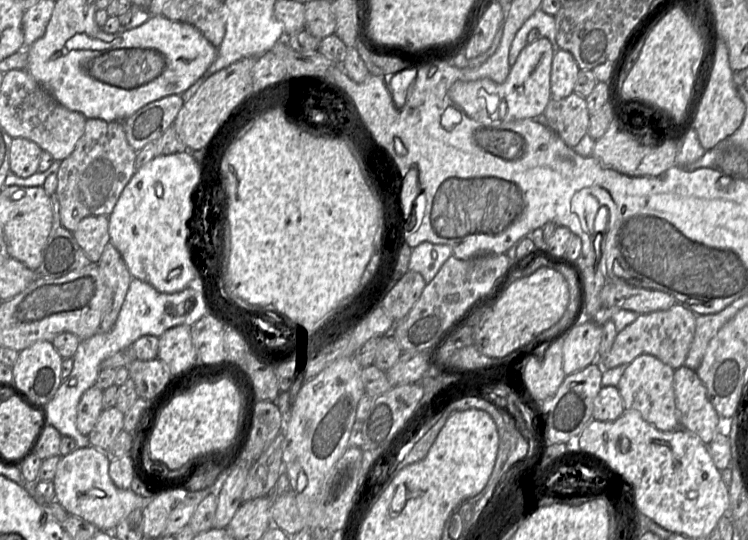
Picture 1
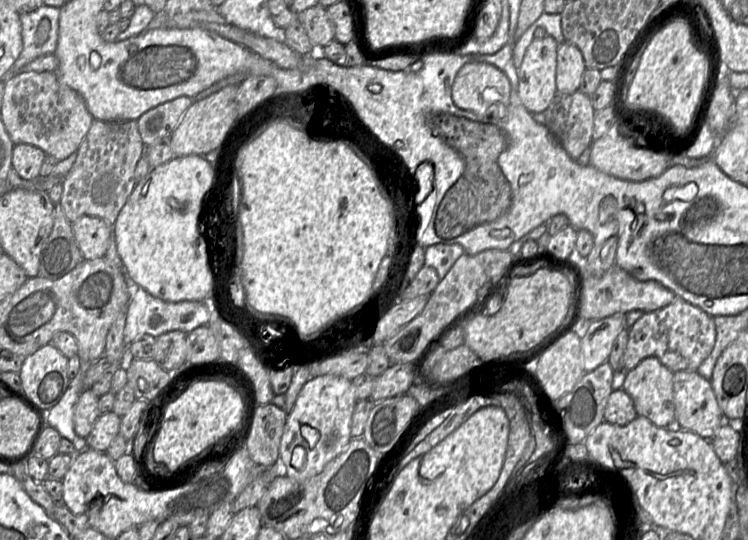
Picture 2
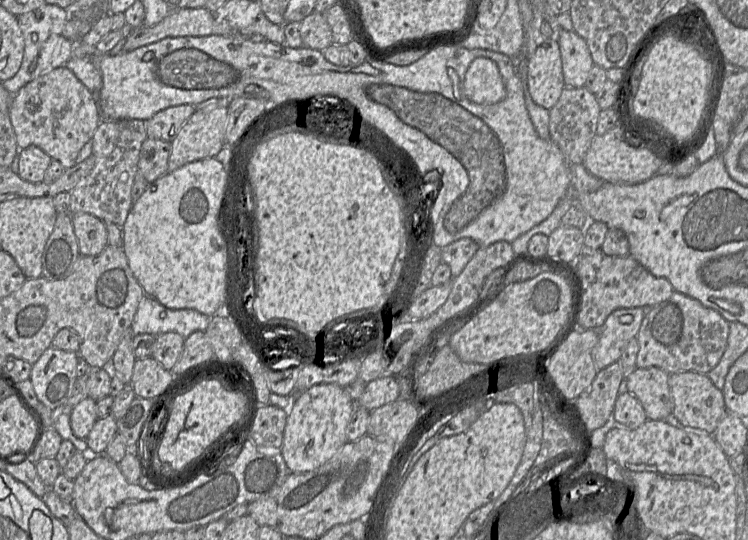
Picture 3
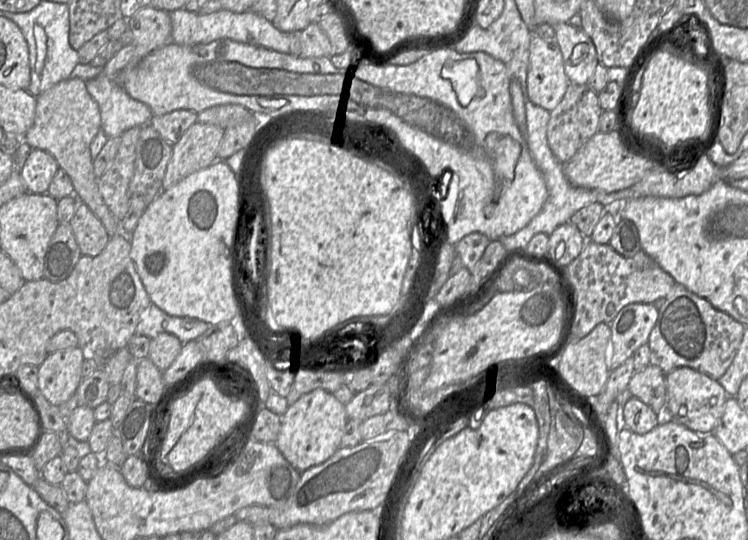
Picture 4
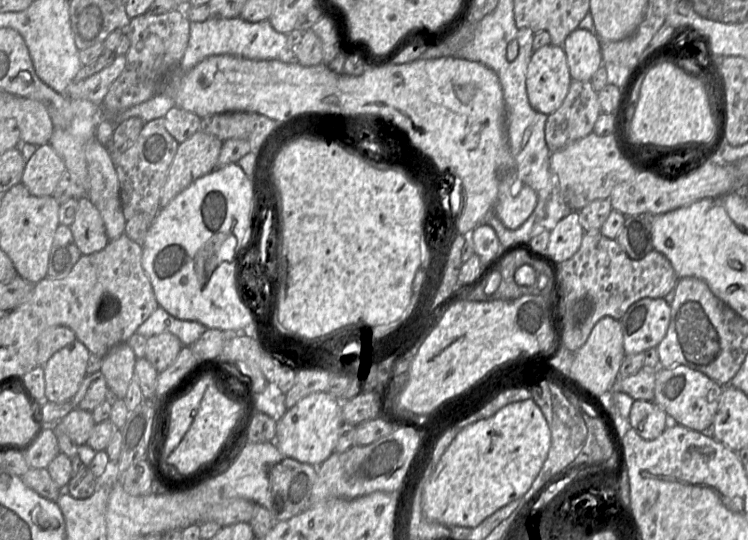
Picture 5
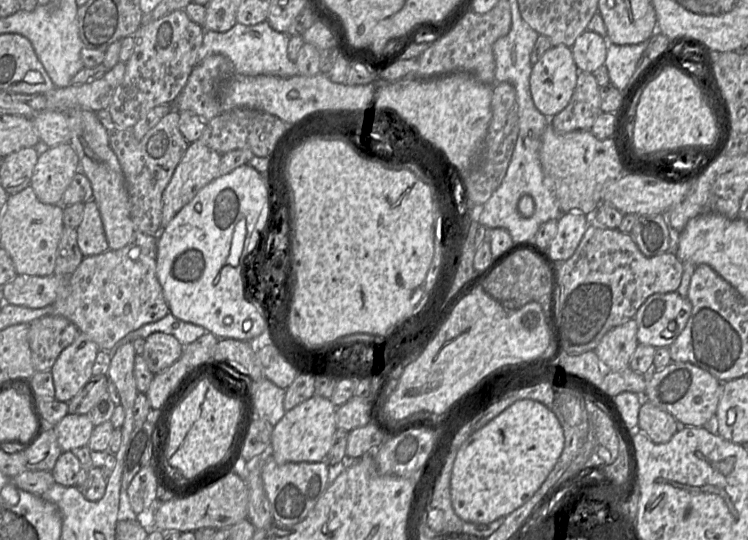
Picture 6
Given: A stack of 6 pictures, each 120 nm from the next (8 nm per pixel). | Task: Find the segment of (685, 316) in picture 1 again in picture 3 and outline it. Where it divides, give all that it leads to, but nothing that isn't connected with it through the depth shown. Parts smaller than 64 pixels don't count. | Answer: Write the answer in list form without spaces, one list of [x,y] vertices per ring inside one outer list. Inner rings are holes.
[[[674,291],[667,300],[651,309],[645,309],[645,316],[636,336],[639,345],[636,367],[658,367],[668,374],[681,371],[694,371],[707,374],[720,361],[726,349],[728,334],[729,322],[717,311],[704,306],[698,300]]]

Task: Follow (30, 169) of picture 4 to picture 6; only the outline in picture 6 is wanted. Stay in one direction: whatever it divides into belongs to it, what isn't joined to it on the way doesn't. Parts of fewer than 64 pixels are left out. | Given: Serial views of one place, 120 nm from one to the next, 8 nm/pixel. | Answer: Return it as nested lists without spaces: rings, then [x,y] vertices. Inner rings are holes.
[[[70,143],[48,147],[38,157],[30,186],[41,202],[62,205],[64,192],[79,170],[80,161]]]

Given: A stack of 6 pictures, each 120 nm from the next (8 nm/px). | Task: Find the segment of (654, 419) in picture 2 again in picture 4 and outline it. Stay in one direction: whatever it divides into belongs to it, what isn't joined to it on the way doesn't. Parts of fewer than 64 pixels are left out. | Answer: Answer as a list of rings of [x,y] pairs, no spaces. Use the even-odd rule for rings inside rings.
[[[649,364],[633,374],[628,390],[657,414],[665,405],[665,373],[659,367]]]

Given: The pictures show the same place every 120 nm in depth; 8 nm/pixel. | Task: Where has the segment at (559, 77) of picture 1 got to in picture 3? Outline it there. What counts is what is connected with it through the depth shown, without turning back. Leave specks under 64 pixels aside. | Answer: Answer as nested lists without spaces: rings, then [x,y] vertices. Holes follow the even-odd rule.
[[[557,27],[555,38],[559,44],[565,87],[584,87],[594,66],[586,41],[575,31],[566,31]]]

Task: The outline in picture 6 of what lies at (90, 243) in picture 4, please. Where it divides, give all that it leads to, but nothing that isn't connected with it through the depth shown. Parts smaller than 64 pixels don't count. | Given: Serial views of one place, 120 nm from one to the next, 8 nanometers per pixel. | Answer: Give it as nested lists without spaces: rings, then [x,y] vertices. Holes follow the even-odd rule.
[[[94,199],[84,203],[83,218],[76,231],[78,246],[84,257],[98,255],[109,249],[101,215]]]

